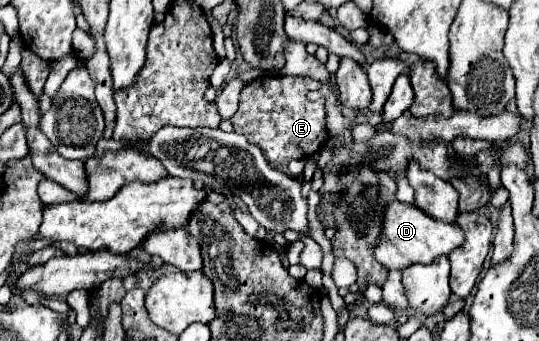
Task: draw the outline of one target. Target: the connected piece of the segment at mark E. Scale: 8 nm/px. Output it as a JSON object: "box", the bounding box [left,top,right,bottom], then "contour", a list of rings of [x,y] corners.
{"box":[231,77,329,169],"contour":[[[259,77],[243,87],[239,109],[231,117],[231,123],[249,143],[261,147],[269,165],[285,169],[291,159],[315,155],[329,139],[325,127],[325,99],[309,99],[309,93],[319,91],[321,85],[323,83],[309,77]]]}

